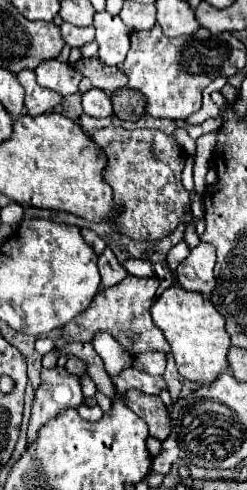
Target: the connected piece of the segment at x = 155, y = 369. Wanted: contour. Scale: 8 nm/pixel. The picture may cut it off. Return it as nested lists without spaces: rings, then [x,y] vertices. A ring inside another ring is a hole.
[[[145,351],[135,355],[133,365],[139,367],[139,371],[149,371],[151,375],[163,375],[167,365],[167,355],[161,351]]]

